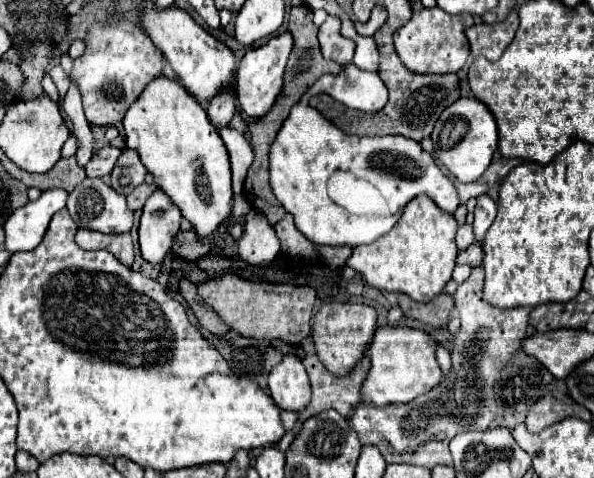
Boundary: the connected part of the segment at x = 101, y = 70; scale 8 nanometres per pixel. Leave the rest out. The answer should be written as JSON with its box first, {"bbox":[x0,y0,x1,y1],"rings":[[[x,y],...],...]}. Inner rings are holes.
{"bbox":[71,21,165,127],"rings":[[[129,21],[93,23],[87,29],[87,35],[85,35],[83,41],[85,41],[85,51],[79,59],[73,61],[71,79],[77,85],[77,89],[81,91],[85,117],[91,125],[97,125],[97,127],[117,125],[119,121],[123,121],[129,105],[141,95],[141,91],[153,81],[153,77],[163,77],[165,75],[165,71],[163,71],[163,53],[153,45],[149,35],[141,27],[137,27],[135,23],[129,23]]]}

